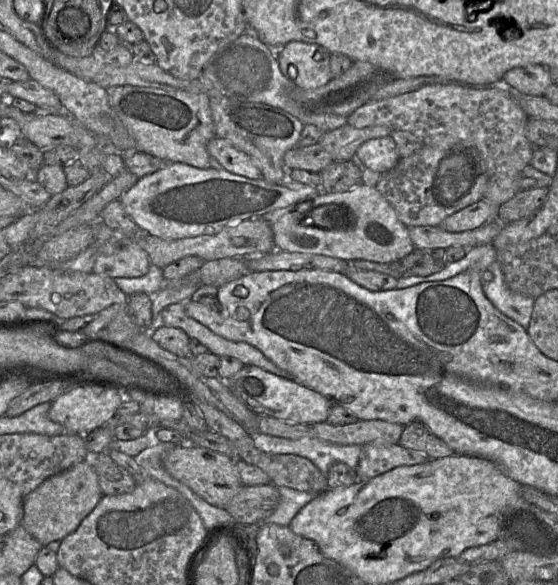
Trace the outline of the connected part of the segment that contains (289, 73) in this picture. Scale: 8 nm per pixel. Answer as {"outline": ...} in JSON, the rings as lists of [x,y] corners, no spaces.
{"outline":[[[293,41],[276,51],[281,72],[297,87],[316,89],[332,80],[331,53],[322,46]]]}

